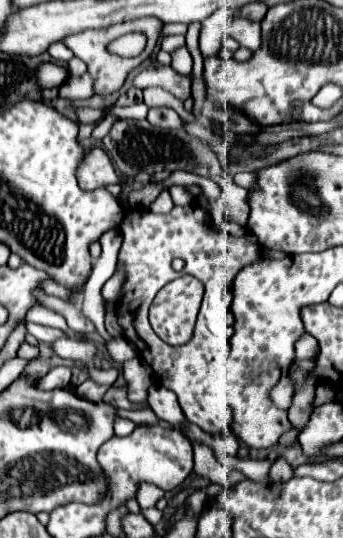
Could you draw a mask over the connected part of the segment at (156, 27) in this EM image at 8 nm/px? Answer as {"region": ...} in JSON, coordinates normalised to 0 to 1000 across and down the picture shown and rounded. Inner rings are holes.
{"region":[[[431,30],[431,33],[402,33],[402,37],[373,37],[373,41],[332,45],[332,48],[309,48],[309,52],[297,52],[297,56],[245,56],[245,59],[227,59],[227,63],[204,63],[204,67],[192,67],[181,78],[187,78],[233,112],[251,115],[257,138],[262,138],[268,149],[274,149],[274,175],[309,178],[309,175],[344,171],[344,167],[356,164],[362,149],[373,145],[373,138],[379,138],[391,126],[402,126],[420,112],[437,108],[437,100],[443,100],[455,78],[461,78],[461,67],[466,67],[466,59],[472,59],[472,48],[478,48],[472,37],[461,37],[461,33],[449,33],[449,30]],[[373,59],[420,59],[420,63],[426,63],[431,82],[426,82],[420,97],[414,97],[408,104],[397,104],[397,108],[350,108],[350,104],[338,104],[338,100],[321,100],[309,86],[315,86],[327,74],[338,74],[338,71],[373,63]]]}

